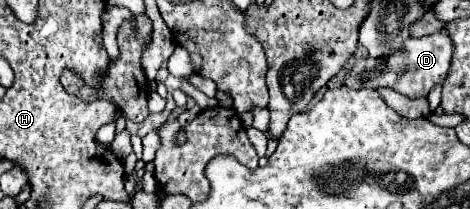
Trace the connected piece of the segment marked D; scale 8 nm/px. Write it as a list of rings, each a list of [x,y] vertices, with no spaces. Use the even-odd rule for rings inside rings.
[[[447,30],[423,36],[423,38],[409,38],[405,40],[405,48],[401,52],[393,52],[393,56],[381,58],[361,58],[353,64],[353,68],[345,74],[343,86],[347,88],[393,88],[395,92],[407,96],[407,98],[423,98],[431,92],[433,86],[443,84],[445,76],[451,68],[451,56],[453,56],[453,42],[449,40]]]

